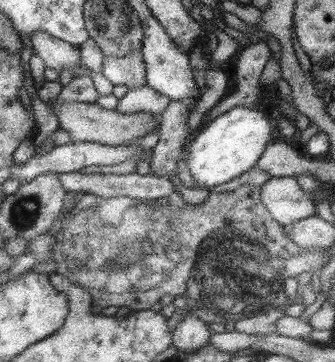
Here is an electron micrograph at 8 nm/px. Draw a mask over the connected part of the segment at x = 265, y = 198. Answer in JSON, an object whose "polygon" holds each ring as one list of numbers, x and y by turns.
{"polygon":[[271,177,259,188,260,201,280,225,290,225,316,215,315,201,306,196,293,177]]}

